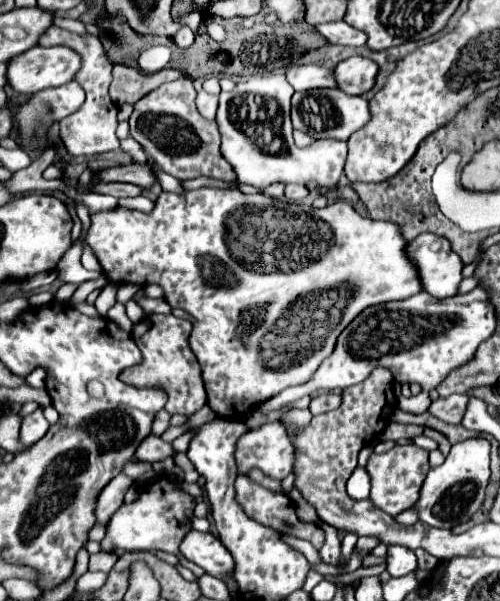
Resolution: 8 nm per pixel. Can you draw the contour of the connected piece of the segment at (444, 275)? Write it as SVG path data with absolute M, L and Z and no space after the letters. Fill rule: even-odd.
M424 232L408 242L406 252L420 272L424 292L440 300L456 296L462 282L462 260L452 252L446 238Z

